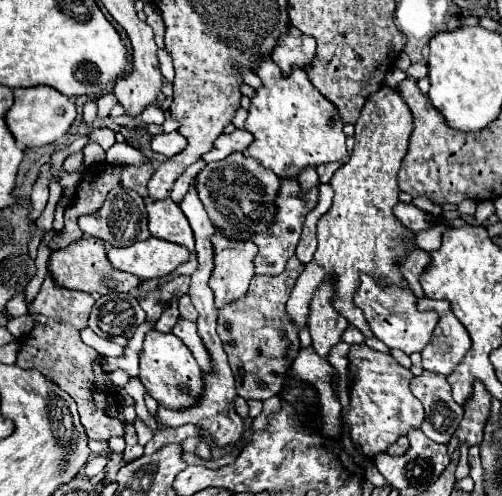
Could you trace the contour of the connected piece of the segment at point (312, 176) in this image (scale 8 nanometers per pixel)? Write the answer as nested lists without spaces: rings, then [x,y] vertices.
[[[307,167],[307,171],[303,171],[303,175],[299,175],[299,185],[301,185],[301,189],[303,191],[307,191],[307,189],[311,189],[311,187],[315,187],[317,183],[319,183],[319,177],[317,177],[317,171],[315,171],[315,167]]]

